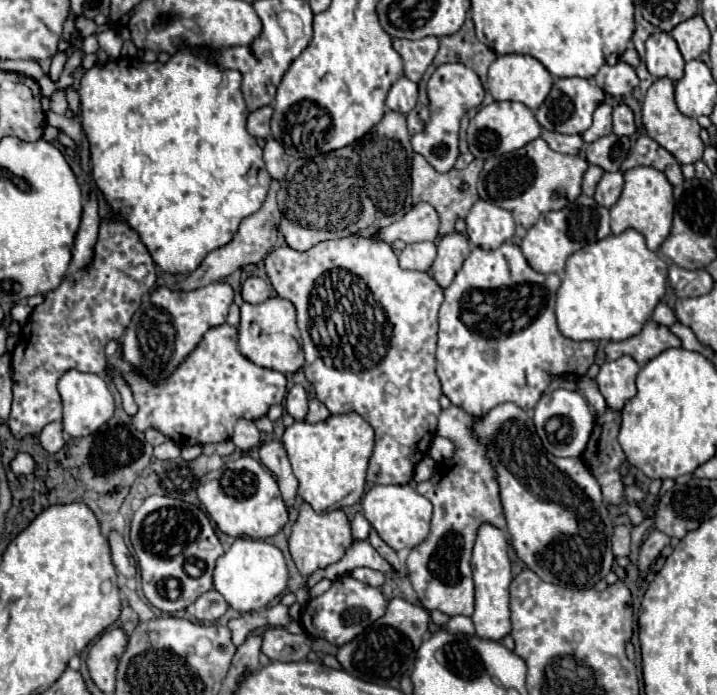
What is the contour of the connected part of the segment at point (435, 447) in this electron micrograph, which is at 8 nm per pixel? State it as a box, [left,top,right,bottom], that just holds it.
[429,436,455,460]

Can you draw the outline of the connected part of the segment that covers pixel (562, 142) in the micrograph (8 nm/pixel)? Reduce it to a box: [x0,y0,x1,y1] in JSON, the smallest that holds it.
[541,132,585,154]

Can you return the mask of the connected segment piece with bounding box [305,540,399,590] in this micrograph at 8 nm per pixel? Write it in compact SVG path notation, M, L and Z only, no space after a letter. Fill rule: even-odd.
M363 540L363 542L353 542L353 546L347 550L347 554L345 554L339 562L331 564L331 566L327 566L327 568L315 570L315 572L307 578L305 588L309 590L311 586L315 586L315 584L317 584L319 580L323 580L323 578L327 578L327 580L337 580L339 576L349 574L349 572L351 572L353 568L357 568L357 566L367 566L367 568L379 570L379 572L383 572L383 574L387 574L387 570L389 570L395 578L399 576L399 572L395 572L395 570L391 568L391 564L389 564L385 558L381 558L381 556L375 552L375 548L371 548L371 544L369 544L367 540Z

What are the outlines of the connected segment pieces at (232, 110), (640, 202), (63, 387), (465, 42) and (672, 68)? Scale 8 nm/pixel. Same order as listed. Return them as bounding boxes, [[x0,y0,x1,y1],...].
[[79,46,267,274],[611,166,673,250],[57,370,115,438],[427,16,497,90],[645,32,683,82]]

